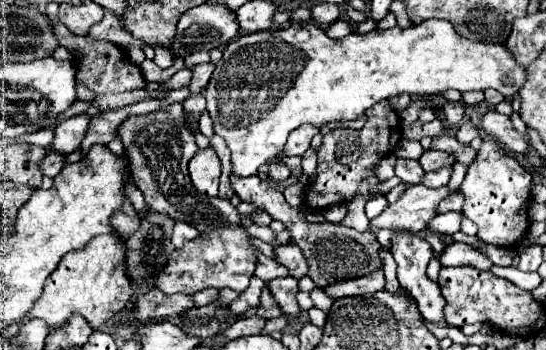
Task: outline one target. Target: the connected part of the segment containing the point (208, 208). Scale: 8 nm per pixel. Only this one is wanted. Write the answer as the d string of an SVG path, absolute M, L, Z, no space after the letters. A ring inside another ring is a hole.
M182 103L162 107L148 115L136 115L122 123L118 129L122 137L126 157L132 165L132 175L136 177L136 187L144 193L144 199L152 211L164 213L174 221L182 221L198 229L200 233L210 233L222 225L240 225L240 213L230 201L220 197L208 197L194 189L188 177L188 161L198 151L194 143L194 133L190 131Z

